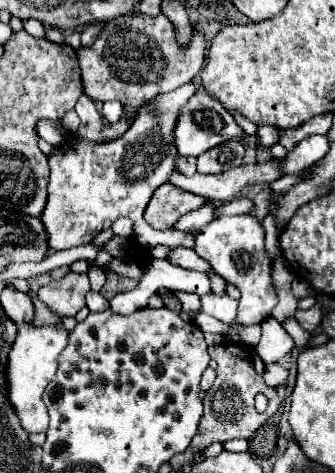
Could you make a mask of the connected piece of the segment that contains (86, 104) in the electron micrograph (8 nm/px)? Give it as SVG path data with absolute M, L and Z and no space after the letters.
M82 95L80 103L76 103L76 113L80 117L80 127L78 127L78 137L88 137L90 141L94 143L108 143L108 139L118 139L122 137L130 123L132 123L132 117L136 115L136 111L128 111L126 109L126 115L128 115L128 121L120 121L116 125L108 125L104 123L102 115L98 113L96 109L96 103L92 99L88 99L86 95Z

